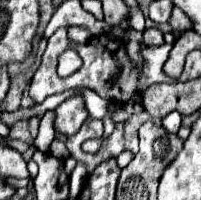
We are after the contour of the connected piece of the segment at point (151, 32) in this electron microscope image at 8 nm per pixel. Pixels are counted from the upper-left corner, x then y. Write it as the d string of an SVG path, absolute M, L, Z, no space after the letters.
M149 28L143 32L143 44L153 44L153 46L161 46L163 44L163 34L157 28Z

